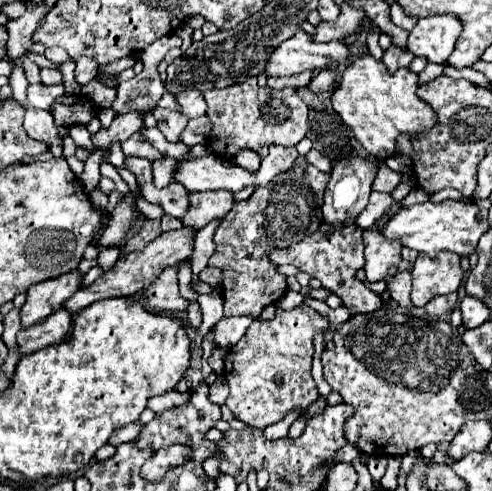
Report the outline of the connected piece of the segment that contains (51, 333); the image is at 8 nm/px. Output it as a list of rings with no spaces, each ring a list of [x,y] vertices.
[[[57,310],[49,314],[49,318],[29,326],[21,328],[17,334],[17,348],[19,354],[33,354],[41,348],[47,348],[51,344],[61,342],[71,328],[71,314],[67,310]]]

